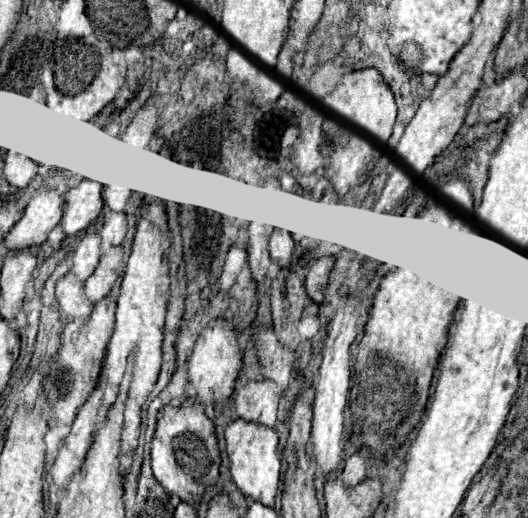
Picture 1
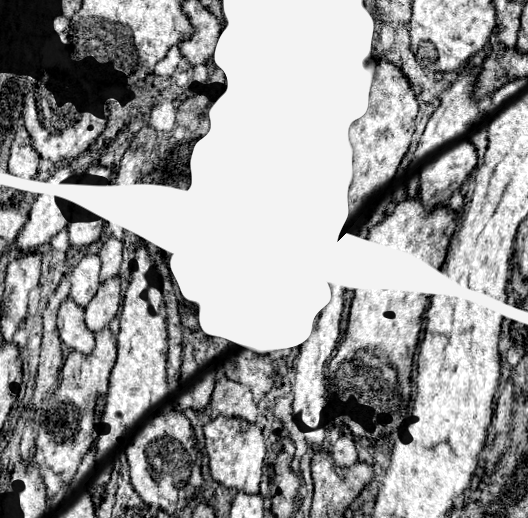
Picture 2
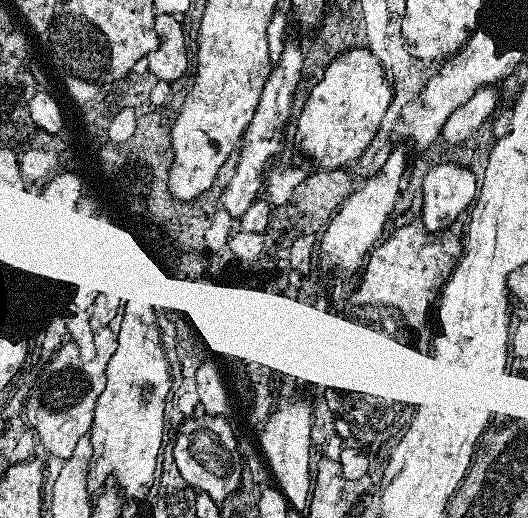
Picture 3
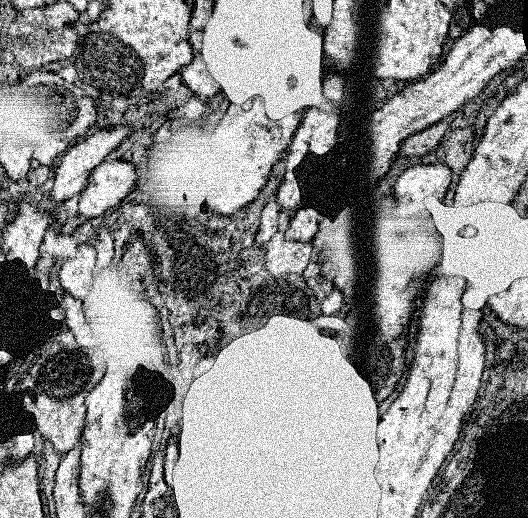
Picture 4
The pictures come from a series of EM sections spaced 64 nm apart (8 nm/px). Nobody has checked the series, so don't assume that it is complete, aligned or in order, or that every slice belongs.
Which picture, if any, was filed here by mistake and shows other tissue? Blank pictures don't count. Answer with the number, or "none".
none

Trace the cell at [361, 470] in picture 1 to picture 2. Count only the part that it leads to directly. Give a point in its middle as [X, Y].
[344, 454]

